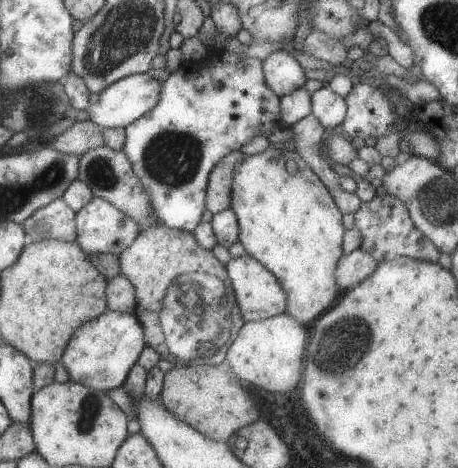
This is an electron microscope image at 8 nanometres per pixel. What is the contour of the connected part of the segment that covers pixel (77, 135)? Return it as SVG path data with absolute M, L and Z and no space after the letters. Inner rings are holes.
M76 121L68 130L62 132L60 136L52 138L50 148L65 154L76 154L82 157L84 152L104 146L102 140L102 129L94 122Z

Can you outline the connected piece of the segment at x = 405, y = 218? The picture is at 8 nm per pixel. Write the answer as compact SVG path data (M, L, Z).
M376 195L371 202L363 202L354 217L355 226L362 234L361 249L368 252L377 264L390 262L398 256L439 263L441 252L414 226L406 206L393 196Z

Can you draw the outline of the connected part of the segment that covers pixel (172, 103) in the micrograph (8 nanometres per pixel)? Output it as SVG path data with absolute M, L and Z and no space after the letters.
M222 49L218 56L214 52L200 62L183 62L176 72L162 82L158 104L125 127L126 141L122 152L130 160L142 188L146 188L156 225L193 234L207 208L207 185L212 168L230 152L240 151L255 136L268 138L274 130L282 127L280 97L266 83L262 61Z

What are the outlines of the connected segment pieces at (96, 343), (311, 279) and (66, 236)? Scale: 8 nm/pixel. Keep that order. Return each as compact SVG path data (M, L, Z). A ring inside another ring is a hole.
M107 309L93 320L84 322L69 342L62 360L70 374L69 381L98 391L122 387L132 366L144 350L144 328L135 314Z
M270 146L255 156L246 155L236 166L231 208L238 220L239 242L247 255L266 266L280 282L286 294L286 314L311 329L315 320L328 312L340 298L334 270L344 255L342 242L347 230L332 194L296 151L278 150Z
M61 197L36 210L21 226L33 242L50 238L75 242L77 238L75 214Z

